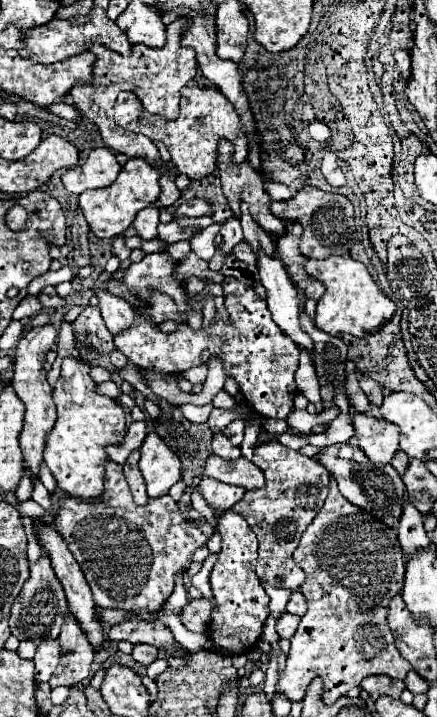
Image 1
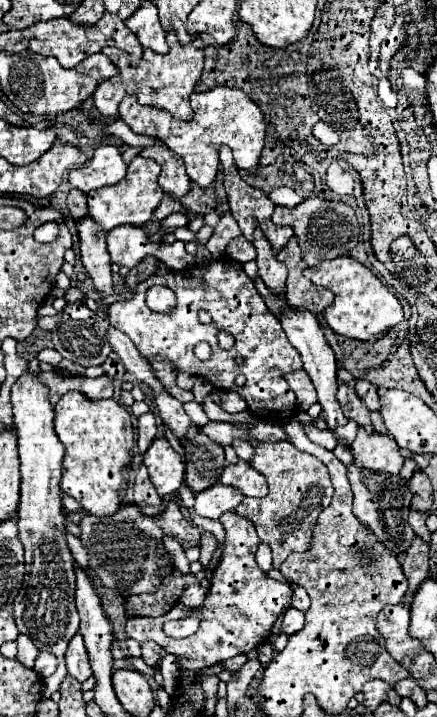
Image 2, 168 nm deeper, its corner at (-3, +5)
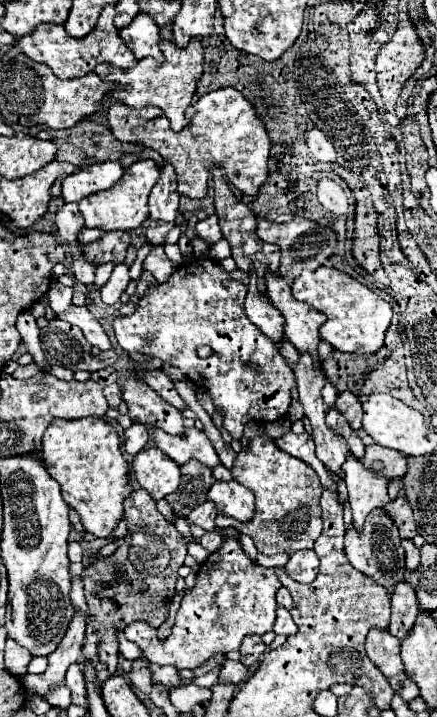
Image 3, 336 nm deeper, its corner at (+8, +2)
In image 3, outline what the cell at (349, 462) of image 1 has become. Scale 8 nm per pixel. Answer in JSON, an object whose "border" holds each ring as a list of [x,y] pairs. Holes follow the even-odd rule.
{"border":[[[379,508],[373,514],[367,516],[367,522],[361,532],[347,530],[345,534],[345,554],[355,570],[369,576],[373,582],[381,584],[389,594],[393,594],[393,588],[403,580],[405,576],[405,552],[401,548],[399,532],[393,520]]]}

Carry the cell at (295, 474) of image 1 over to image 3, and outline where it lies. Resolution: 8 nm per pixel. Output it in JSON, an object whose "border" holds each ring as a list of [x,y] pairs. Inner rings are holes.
{"border":[[[255,436],[249,442],[251,442],[249,450],[237,454],[231,474],[237,482],[253,490],[255,506],[257,506],[255,516],[251,522],[245,524],[231,520],[227,516],[219,516],[215,520],[217,526],[221,528],[235,526],[241,534],[251,536],[257,550],[267,556],[281,552],[293,554],[297,550],[313,548],[323,528],[321,506],[319,506],[323,488],[319,484],[319,476],[305,462],[279,450],[269,436]]]}

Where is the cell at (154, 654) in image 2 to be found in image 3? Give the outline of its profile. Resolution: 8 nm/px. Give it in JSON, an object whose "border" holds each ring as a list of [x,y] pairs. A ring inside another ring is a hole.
{"border":[[[133,660],[133,668],[129,672],[129,680],[145,694],[151,692],[151,670],[145,666],[145,660]]]}

